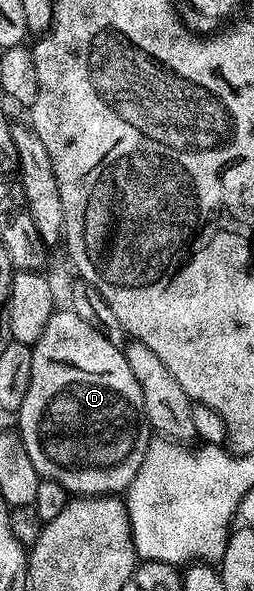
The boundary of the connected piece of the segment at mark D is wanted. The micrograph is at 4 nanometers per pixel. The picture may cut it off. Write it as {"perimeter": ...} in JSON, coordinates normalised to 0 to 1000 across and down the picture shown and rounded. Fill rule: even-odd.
{"perimeter":[[[283,523],[213,525],[201,543],[185,543],[185,557],[169,557],[169,570],[154,570],[146,580],[126,582],[130,602],[122,604],[122,651],[106,651],[106,672],[91,672],[83,694],[63,697],[63,721],[91,753],[106,760],[106,773],[138,787],[150,804],[165,810],[213,810],[260,824],[291,839],[331,841],[343,838],[441,838],[488,832],[547,800],[547,787],[563,787],[563,773],[579,766],[594,748],[594,724],[587,707],[571,704],[563,685],[563,665],[547,658],[547,645],[531,645],[531,631],[516,631],[516,618],[500,618],[500,604],[488,592],[465,582],[441,580],[409,560],[366,552],[346,540],[311,536]]]}

